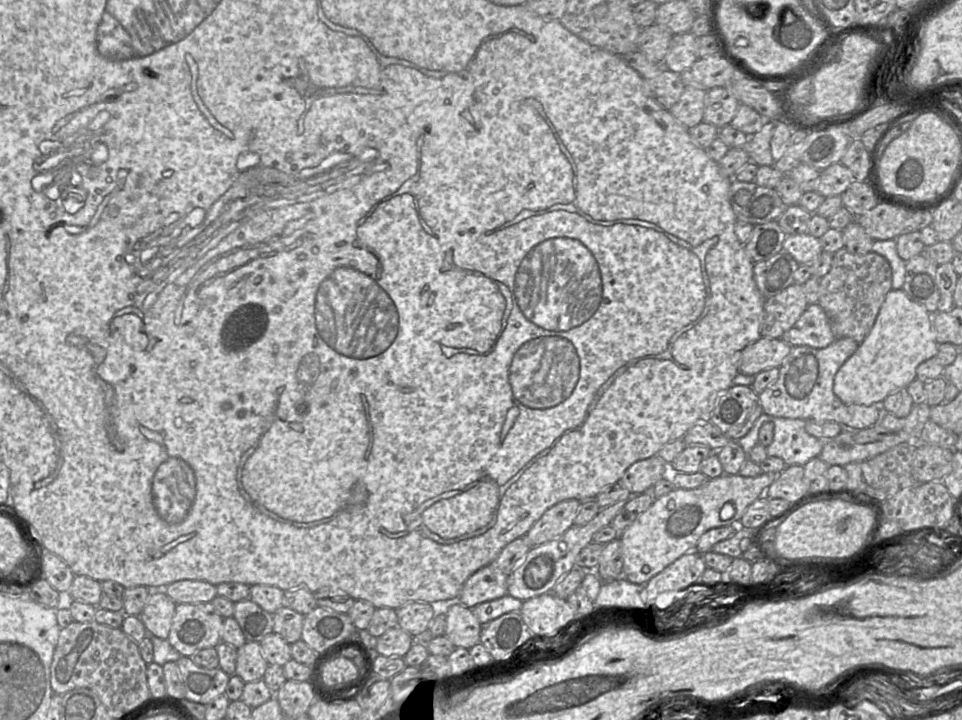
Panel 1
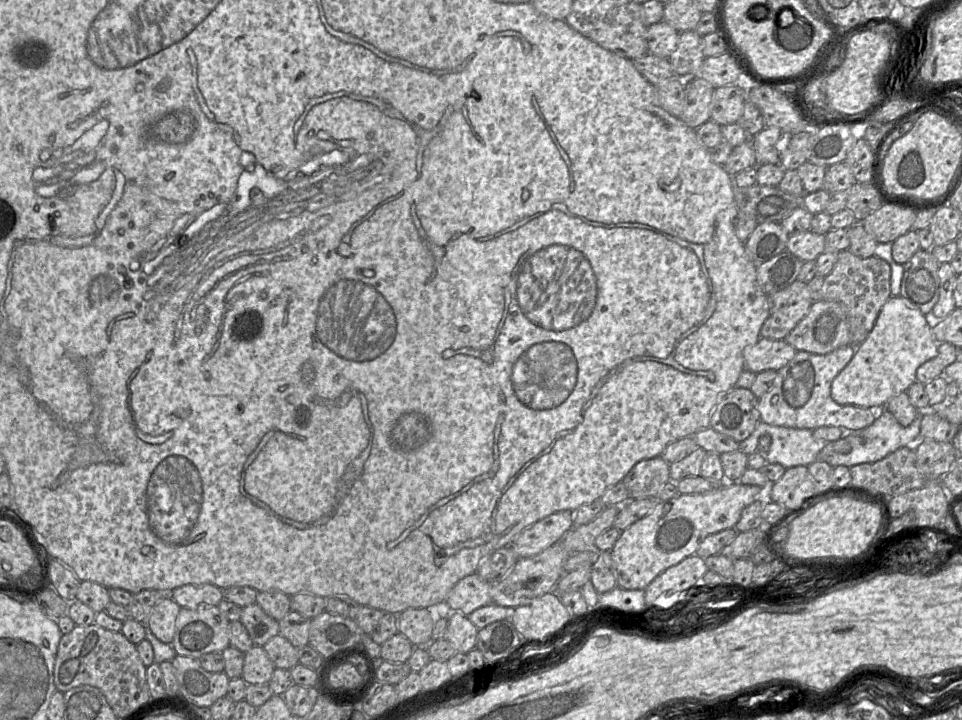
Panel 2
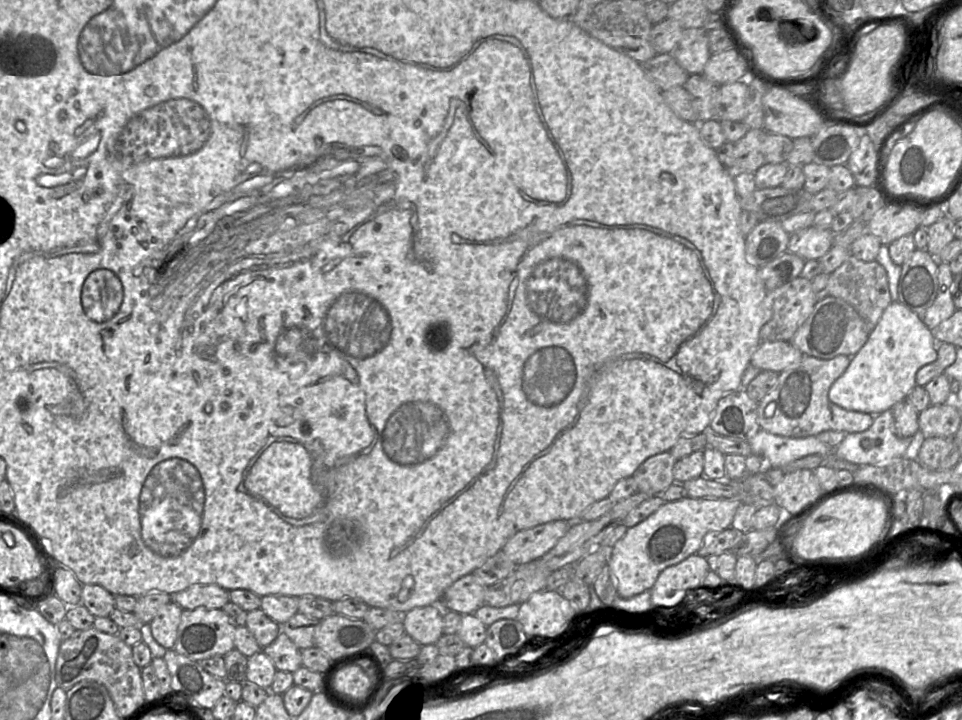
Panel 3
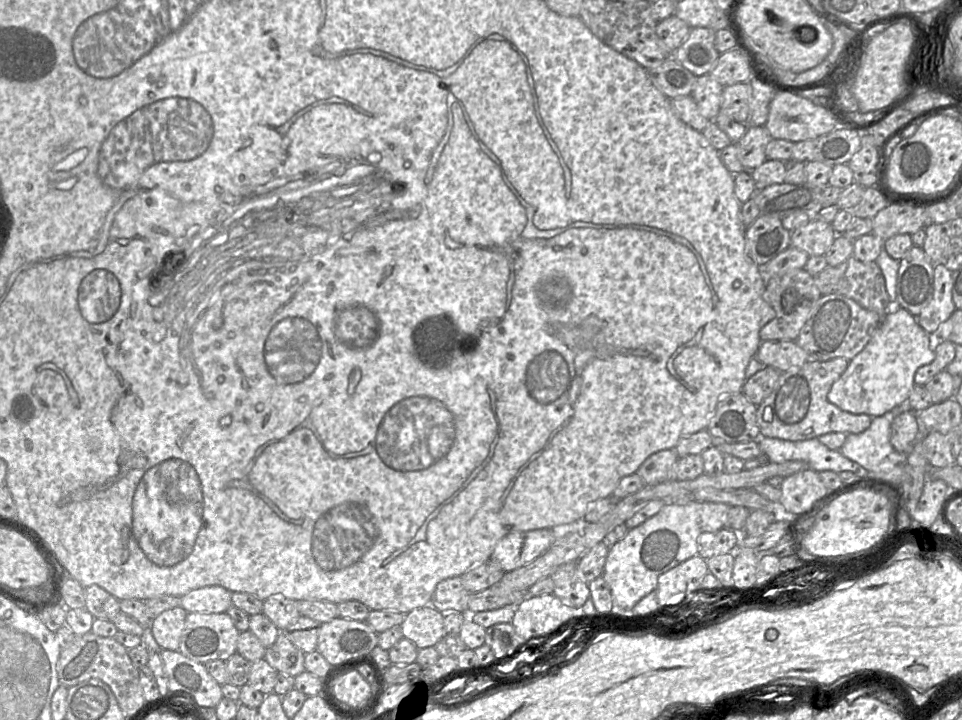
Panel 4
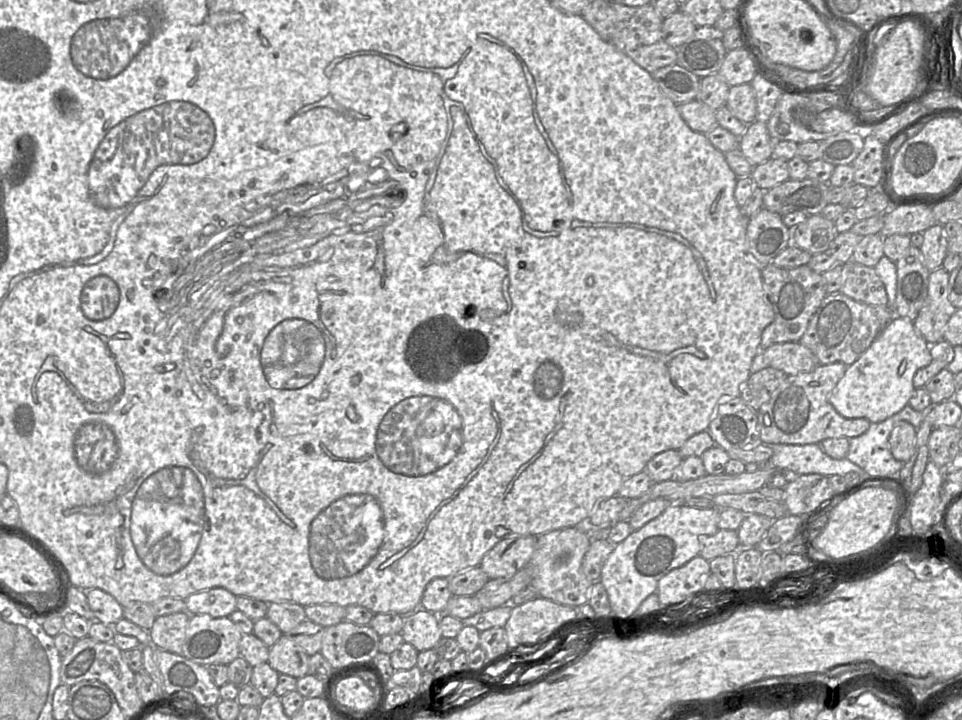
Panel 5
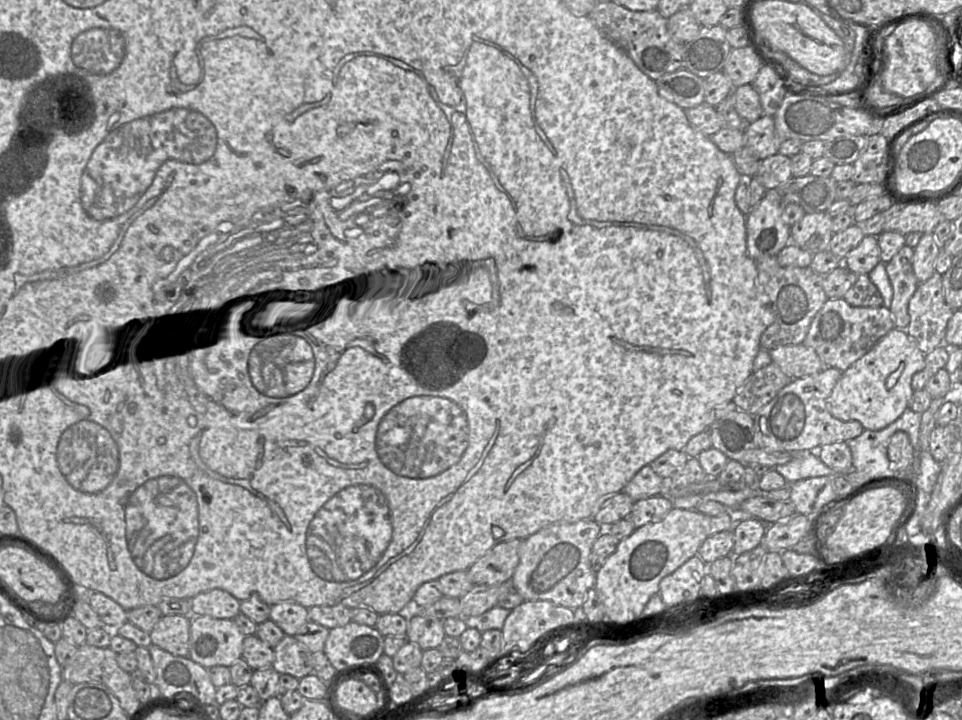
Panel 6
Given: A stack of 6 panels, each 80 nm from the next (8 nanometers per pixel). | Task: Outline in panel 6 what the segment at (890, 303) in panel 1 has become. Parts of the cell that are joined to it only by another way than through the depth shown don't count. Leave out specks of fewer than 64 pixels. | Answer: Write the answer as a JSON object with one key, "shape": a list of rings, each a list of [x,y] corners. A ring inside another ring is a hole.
{"shape":[[[893,328],[866,354],[842,372],[827,398],[827,409],[841,421],[858,421],[866,430],[880,430],[909,407],[912,377],[925,367],[925,354],[906,330]]]}

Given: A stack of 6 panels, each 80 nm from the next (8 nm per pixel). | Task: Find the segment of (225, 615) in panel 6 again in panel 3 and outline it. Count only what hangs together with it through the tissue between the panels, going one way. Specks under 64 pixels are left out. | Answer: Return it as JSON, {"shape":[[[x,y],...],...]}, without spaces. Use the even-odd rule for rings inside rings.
{"shape":[[[195,584],[176,594],[169,594],[183,610],[193,610],[198,607],[207,609],[222,609],[227,604],[229,592],[218,585]]]}

